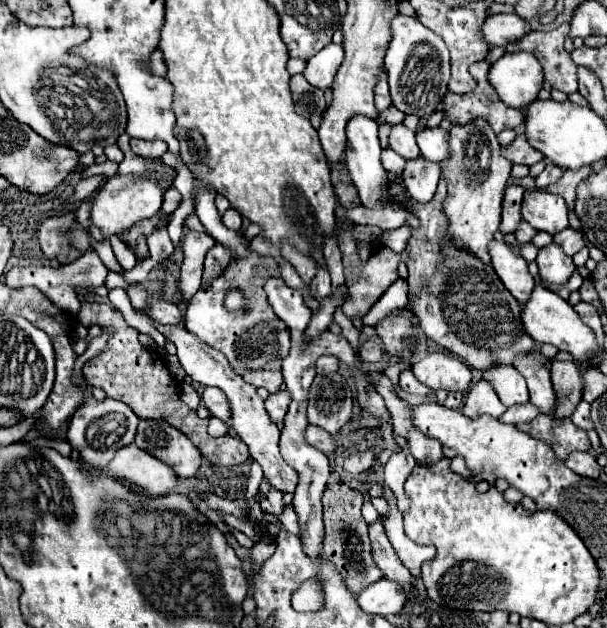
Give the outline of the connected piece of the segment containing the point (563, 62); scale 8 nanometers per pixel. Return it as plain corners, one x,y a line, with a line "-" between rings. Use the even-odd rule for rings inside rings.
559,25
553,31
531,31
519,43
509,45
505,51
529,51
533,53
545,73
545,81
567,95
577,91
575,67
571,55
563,49
563,39
567,35
567,25

